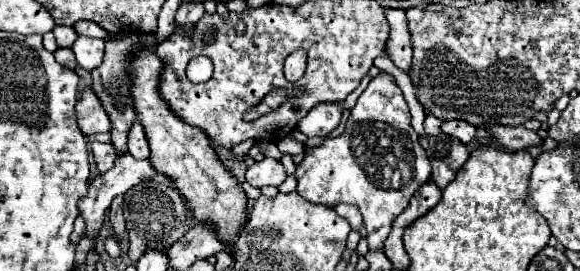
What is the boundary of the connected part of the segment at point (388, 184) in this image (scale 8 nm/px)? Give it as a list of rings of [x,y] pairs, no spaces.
[[[387,72],[377,74],[365,92],[359,96],[355,108],[349,112],[345,132],[337,138],[325,140],[321,146],[307,150],[305,160],[297,166],[297,192],[313,202],[323,206],[339,206],[339,204],[353,204],[363,214],[363,222],[367,228],[367,248],[383,250],[383,242],[387,240],[391,232],[393,220],[403,212],[403,208],[409,204],[409,198],[415,194],[415,190],[431,178],[431,164],[427,160],[425,150],[419,144],[419,134],[411,126],[411,114],[409,106],[403,98],[401,88],[397,86],[395,78]]]

